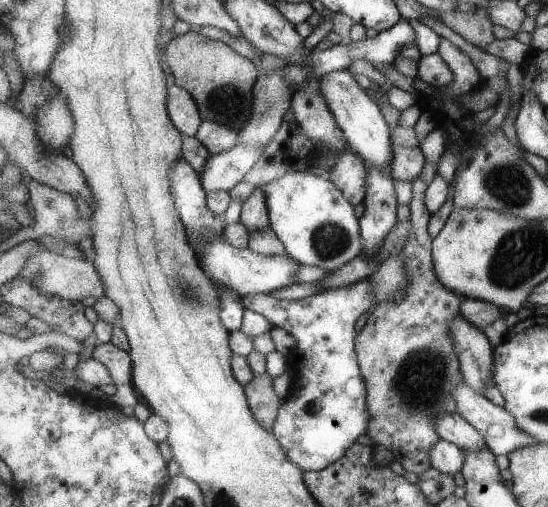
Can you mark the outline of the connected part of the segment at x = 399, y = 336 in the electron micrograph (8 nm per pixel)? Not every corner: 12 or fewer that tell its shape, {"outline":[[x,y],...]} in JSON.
{"outline":[[428,160],[413,184],[410,288],[356,335],[367,436],[418,478],[465,382],[438,278]]}

